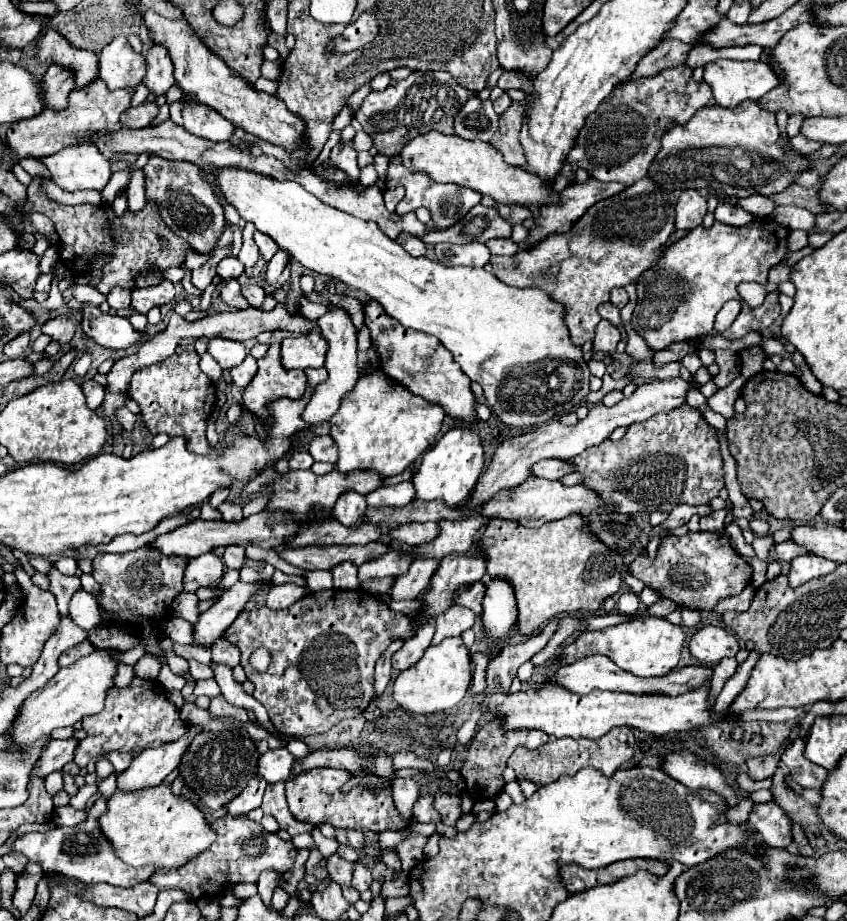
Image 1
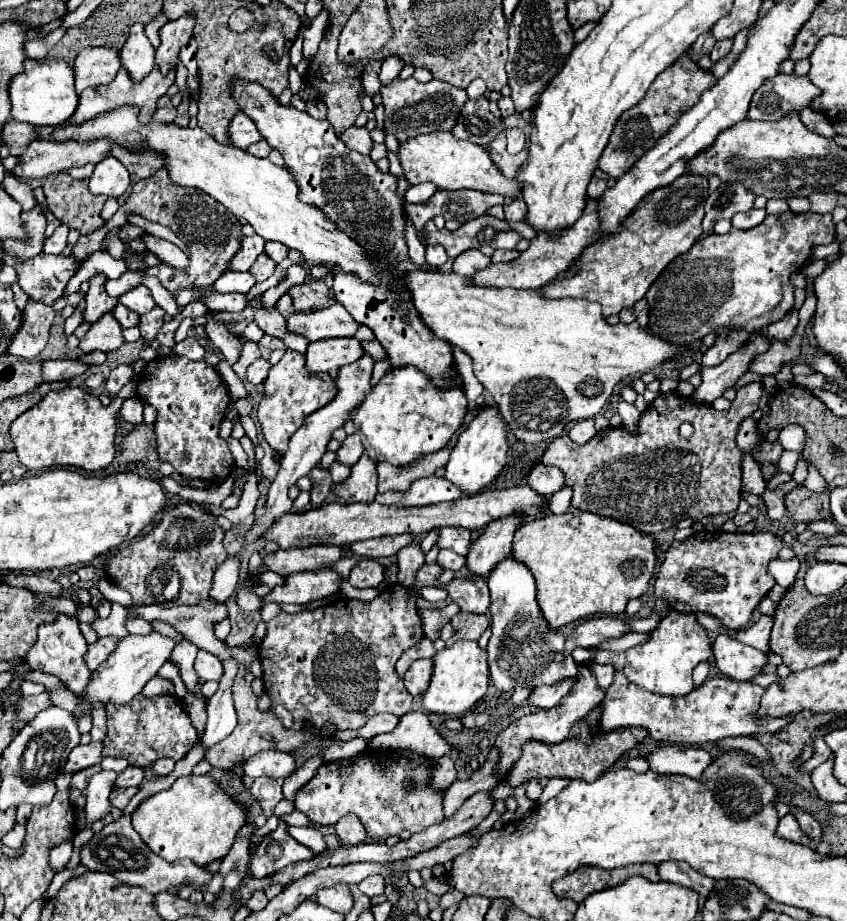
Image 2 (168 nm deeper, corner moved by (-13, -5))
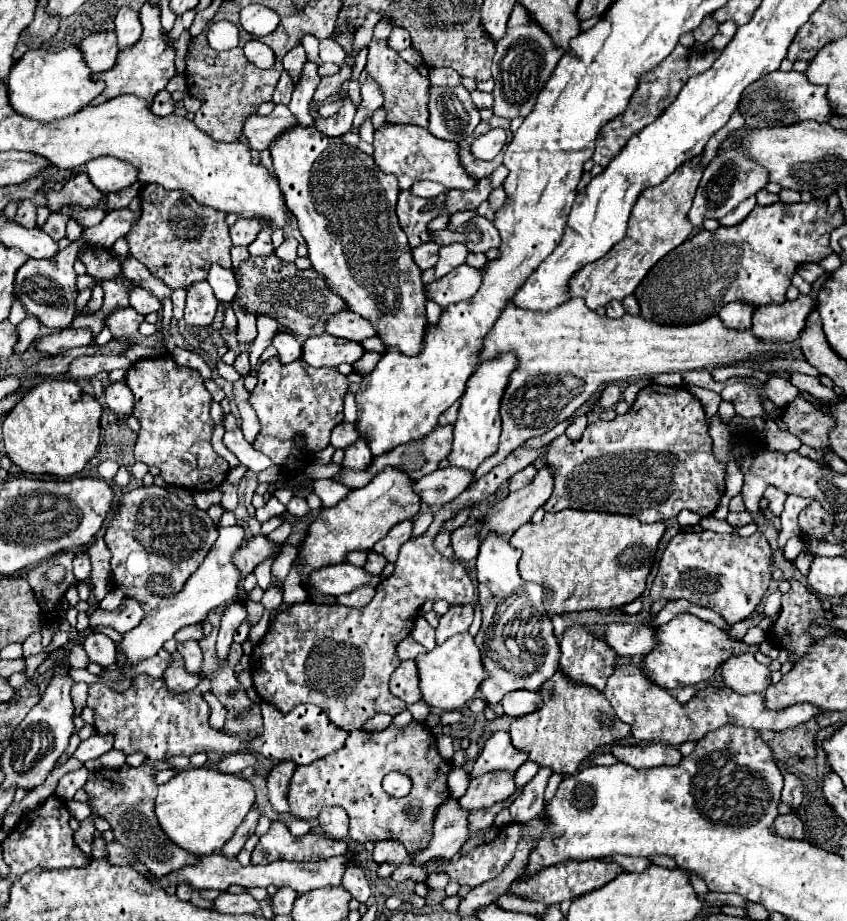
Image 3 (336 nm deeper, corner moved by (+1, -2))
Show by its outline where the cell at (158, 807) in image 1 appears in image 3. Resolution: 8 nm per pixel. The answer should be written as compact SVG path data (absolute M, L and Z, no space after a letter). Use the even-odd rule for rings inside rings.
M189 768L159 786L155 812L165 834L177 846L197 856L209 856L223 848L253 808L255 788L239 774L221 774L209 768Z

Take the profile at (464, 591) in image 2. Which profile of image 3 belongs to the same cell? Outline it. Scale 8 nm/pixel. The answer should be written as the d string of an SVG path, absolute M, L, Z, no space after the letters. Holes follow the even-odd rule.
M517 448L505 462L481 476L461 496L437 510L435 520L425 534L411 538L399 552L395 572L387 576L375 590L375 598L363 608L347 608L341 604L323 606L313 602L291 604L271 624L267 636L251 654L253 684L261 700L271 702L281 712L309 702L321 706L329 720L343 730L361 730L369 718L379 712L397 716L407 704L389 692L389 676L401 664L397 644L413 630L413 620L427 600L447 600L449 604L473 604L477 600L475 586L457 558L445 558L433 546L435 536L463 508L475 508L515 472L537 462L547 452L541 448Z

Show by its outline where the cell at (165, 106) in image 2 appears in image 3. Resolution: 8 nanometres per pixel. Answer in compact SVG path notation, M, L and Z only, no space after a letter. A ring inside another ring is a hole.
M161 90L161 92L155 96L155 100L153 100L153 104L151 104L151 110L153 110L157 116L169 116L169 114L173 114L173 112L175 112L175 102L173 102L171 94L169 94L167 90Z

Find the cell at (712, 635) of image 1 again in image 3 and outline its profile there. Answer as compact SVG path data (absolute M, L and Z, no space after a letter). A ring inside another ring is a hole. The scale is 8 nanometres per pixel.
M733 656L721 666L725 684L737 694L765 692L771 686L771 670L755 660L755 656Z

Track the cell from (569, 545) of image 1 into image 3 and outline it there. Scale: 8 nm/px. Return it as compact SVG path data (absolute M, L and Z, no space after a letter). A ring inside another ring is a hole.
M561 510L545 514L539 524L523 524L509 542L523 552L519 558L521 578L553 588L553 598L545 598L549 614L581 610L609 612L637 600L645 592L663 532L663 520L643 524L635 516Z

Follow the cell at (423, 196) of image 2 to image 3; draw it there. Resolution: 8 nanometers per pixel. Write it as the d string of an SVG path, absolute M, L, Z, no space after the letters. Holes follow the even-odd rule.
M421 182L421 184L415 184L415 186L411 188L411 192L417 194L417 196L433 198L433 196L437 196L437 194L449 192L449 188L445 188L443 184L437 184L437 182Z

